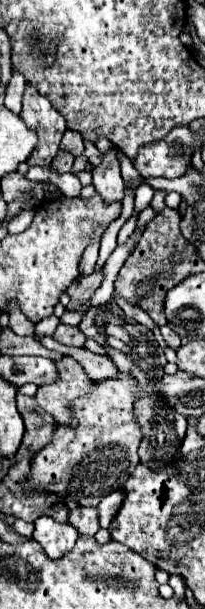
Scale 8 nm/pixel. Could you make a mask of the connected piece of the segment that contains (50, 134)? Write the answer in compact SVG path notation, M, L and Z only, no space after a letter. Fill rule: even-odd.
M27 85L27 89L25 89L23 111L21 111L19 117L39 137L39 143L37 143L35 151L31 153L27 165L29 167L33 167L33 165L39 165L39 167L51 165L53 157L59 151L61 137L63 137L63 133L67 129L65 119L59 113L55 113L51 103L45 97L41 97L37 93L37 89L31 87L31 85Z

